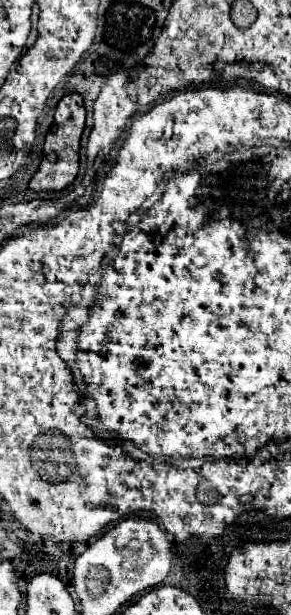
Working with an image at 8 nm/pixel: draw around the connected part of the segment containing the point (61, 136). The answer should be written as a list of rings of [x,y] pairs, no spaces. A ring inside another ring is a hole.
[[[73,93],[73,95],[65,95],[57,109],[55,109],[55,121],[51,125],[51,131],[47,133],[47,139],[45,139],[45,155],[43,155],[43,161],[37,169],[37,173],[33,175],[33,179],[29,181],[29,189],[31,191],[61,191],[65,187],[69,187],[79,171],[79,139],[81,139],[81,133],[83,133],[83,127],[85,127],[85,107],[83,107],[83,97]],[[47,153],[55,153],[57,155],[57,161],[49,161],[47,159]]]

